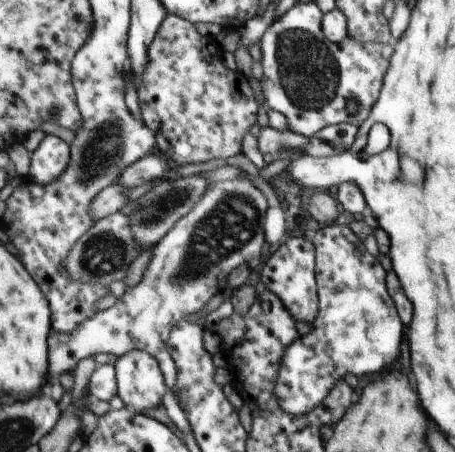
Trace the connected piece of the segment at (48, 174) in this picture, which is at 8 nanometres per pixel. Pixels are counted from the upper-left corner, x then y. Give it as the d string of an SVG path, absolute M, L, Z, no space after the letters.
M46 135L30 154L30 168L26 176L38 184L54 183L67 170L71 160L71 147L64 140Z

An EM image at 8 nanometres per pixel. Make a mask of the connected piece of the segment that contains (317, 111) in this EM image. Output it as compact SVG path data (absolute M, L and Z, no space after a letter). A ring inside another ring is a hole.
M315 2L296 3L285 15L276 18L260 39L263 65L262 89L265 102L272 110L282 112L287 118L289 130L314 136L319 130L330 125L348 123L359 127L368 118L370 111L379 99L383 80L393 53L393 44L362 43L357 40L344 40L332 43L325 38L321 29L323 12ZM348 100L355 100L358 108L353 114L346 109Z

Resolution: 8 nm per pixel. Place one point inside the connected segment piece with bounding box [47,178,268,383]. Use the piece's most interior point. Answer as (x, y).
(226, 228)

